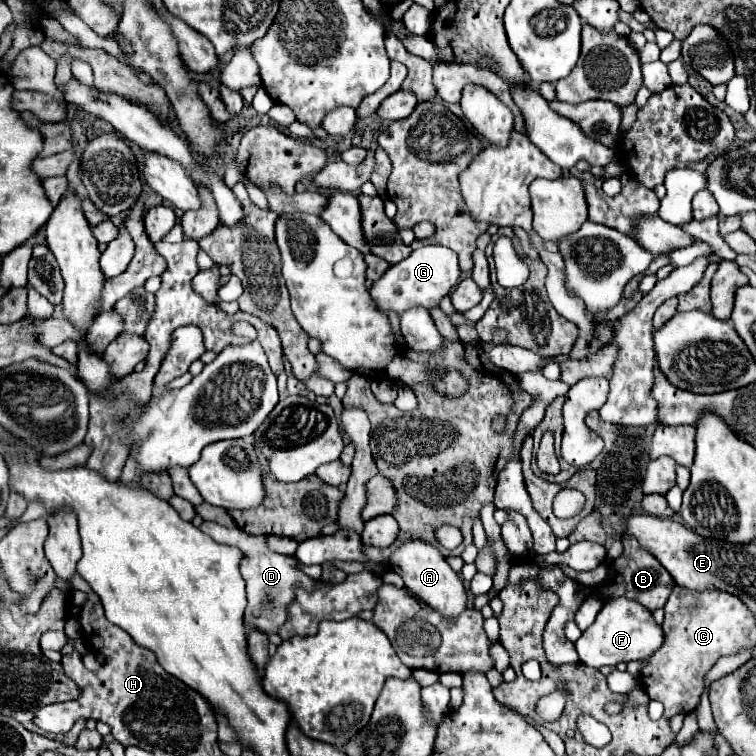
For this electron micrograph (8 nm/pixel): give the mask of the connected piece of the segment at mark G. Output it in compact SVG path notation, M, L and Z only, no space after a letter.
M425 245L415 249L407 259L403 259L401 263L389 267L389 271L385 271L385 275L373 283L371 287L371 295L373 301L377 303L377 307L381 311L407 311L409 307L437 307L441 297L449 295L449 291L459 283L459 263L457 263L457 253L449 247L443 245Z

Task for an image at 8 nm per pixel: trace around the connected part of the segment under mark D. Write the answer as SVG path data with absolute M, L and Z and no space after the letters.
M203 523L199 527L203 533L207 533L209 537L213 537L217 543L225 543L225 545L235 545L245 553L245 559L241 563L241 575L247 583L247 599L249 605L245 609L245 623L251 627L257 627L265 633L277 631L285 619L287 619L287 603L293 601L295 589L303 587L307 591L311 591L315 587L315 581L311 577L307 577L305 573L301 573L299 569L295 569L295 559L287 557L287 555L279 555L273 553L265 547L265 537L257 537L257 535L249 535L237 527L223 527L217 523Z

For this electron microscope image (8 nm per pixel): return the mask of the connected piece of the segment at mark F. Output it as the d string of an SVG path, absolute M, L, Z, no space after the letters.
M609 599L603 609L599 611L595 623L583 631L579 641L575 643L579 659L595 669L601 669L605 665L617 665L621 661L629 663L635 659L647 659L651 653L655 653L663 645L663 629L655 623L653 615L645 611L639 603L633 603L631 599Z

